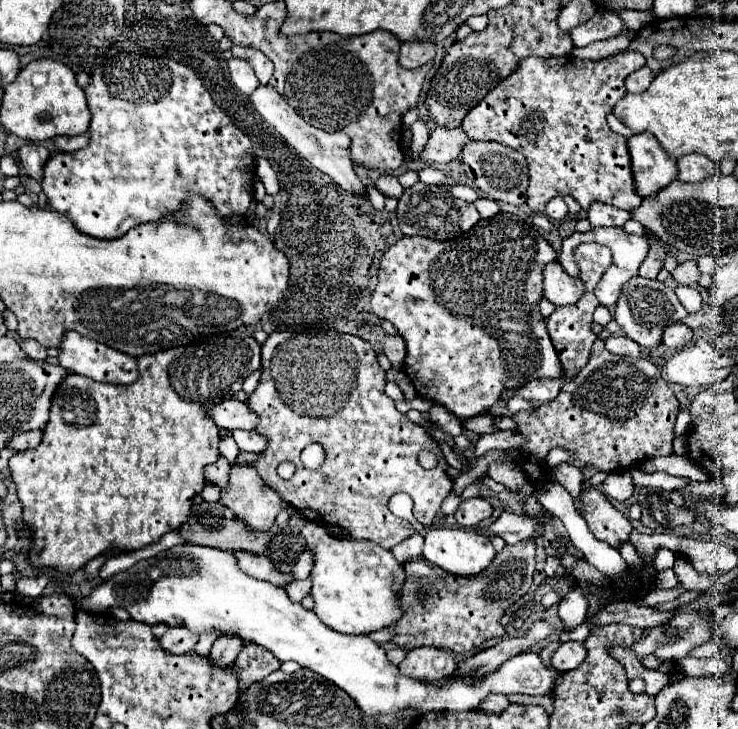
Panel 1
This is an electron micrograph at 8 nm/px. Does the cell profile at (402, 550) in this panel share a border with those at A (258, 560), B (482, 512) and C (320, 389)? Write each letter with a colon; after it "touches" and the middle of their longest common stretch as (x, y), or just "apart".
A: apart
B: apart
C: touches (401, 541)

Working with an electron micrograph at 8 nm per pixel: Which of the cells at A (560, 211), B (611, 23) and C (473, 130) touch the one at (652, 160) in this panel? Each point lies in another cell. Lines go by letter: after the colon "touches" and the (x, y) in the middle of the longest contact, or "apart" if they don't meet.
A: apart
B: apart
C: touches (631, 171)

